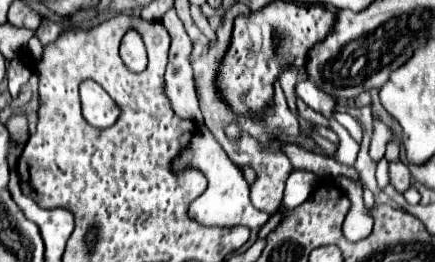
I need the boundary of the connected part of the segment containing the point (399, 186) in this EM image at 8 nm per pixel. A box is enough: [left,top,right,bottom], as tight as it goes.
[389,162,411,194]

